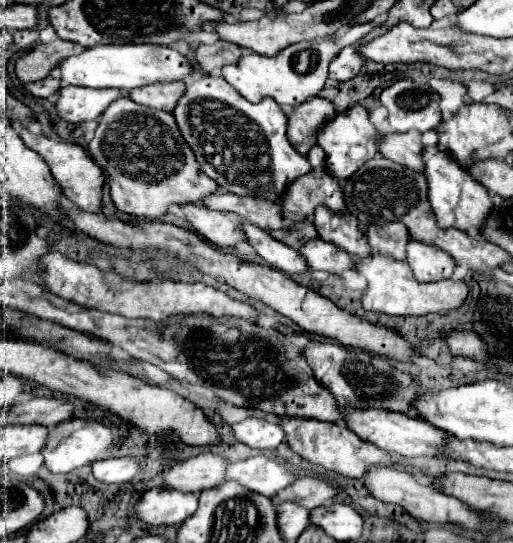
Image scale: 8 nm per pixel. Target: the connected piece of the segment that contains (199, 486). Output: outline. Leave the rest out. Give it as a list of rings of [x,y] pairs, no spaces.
[[[202,452],[164,470],[160,478],[170,488],[178,488],[184,492],[200,492],[206,488],[214,488],[216,484],[222,484],[226,466],[228,462],[218,454]]]

